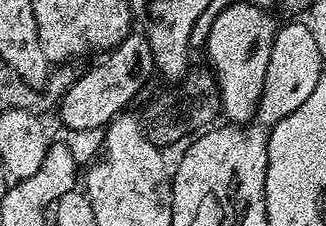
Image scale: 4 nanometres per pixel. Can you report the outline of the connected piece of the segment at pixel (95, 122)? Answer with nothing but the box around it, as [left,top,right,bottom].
[58,31,156,130]

